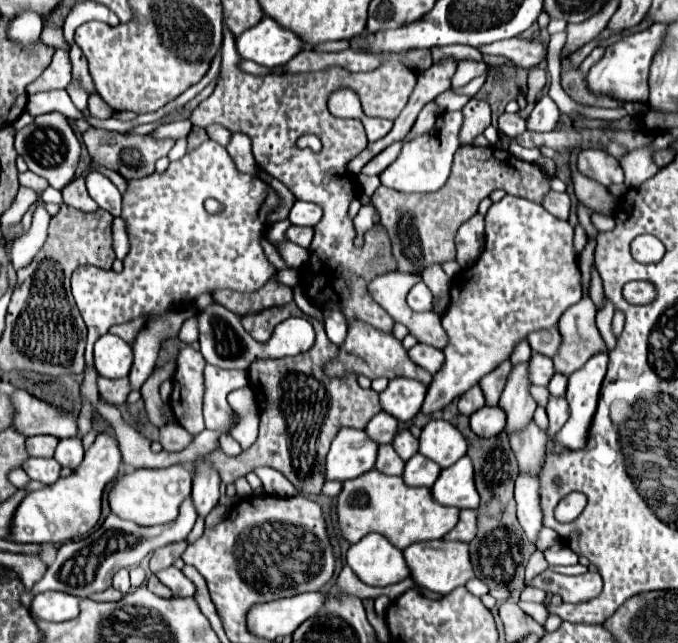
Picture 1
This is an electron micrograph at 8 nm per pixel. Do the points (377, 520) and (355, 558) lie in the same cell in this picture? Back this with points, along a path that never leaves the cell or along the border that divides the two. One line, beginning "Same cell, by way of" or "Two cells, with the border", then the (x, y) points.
Two cells, with the border (351, 544), (358, 543), (362, 537), (370, 533), (379, 533), (386, 537), (394, 547), (403, 550)

